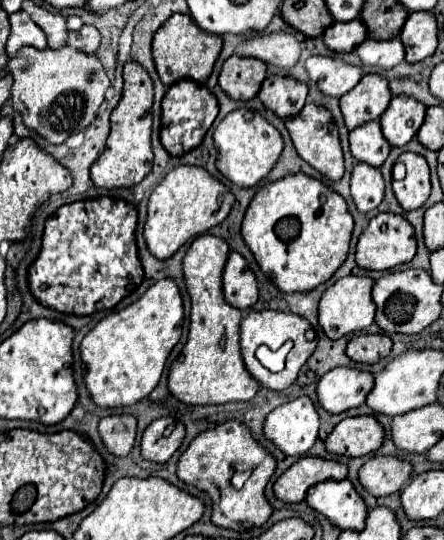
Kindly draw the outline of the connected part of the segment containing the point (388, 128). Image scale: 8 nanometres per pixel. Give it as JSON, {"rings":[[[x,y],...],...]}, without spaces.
{"rings":[[[393,95],[389,107],[381,115],[381,127],[387,141],[393,147],[407,145],[411,137],[419,131],[425,117],[425,109],[427,107],[413,97]]]}

